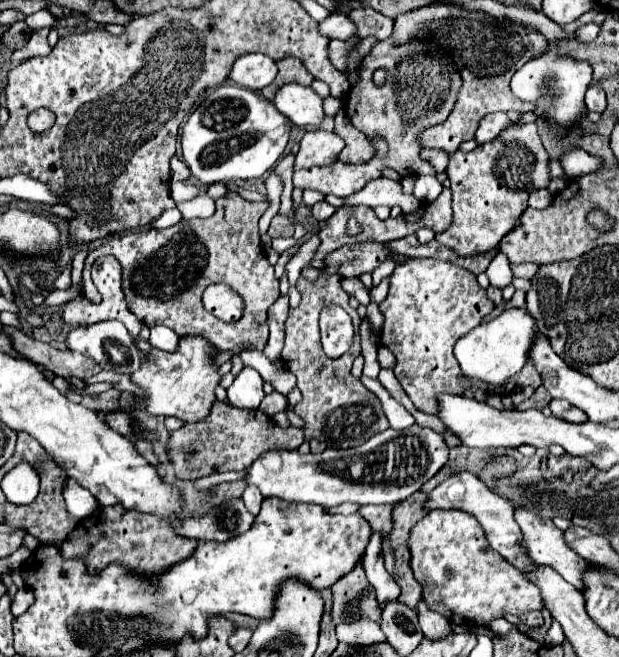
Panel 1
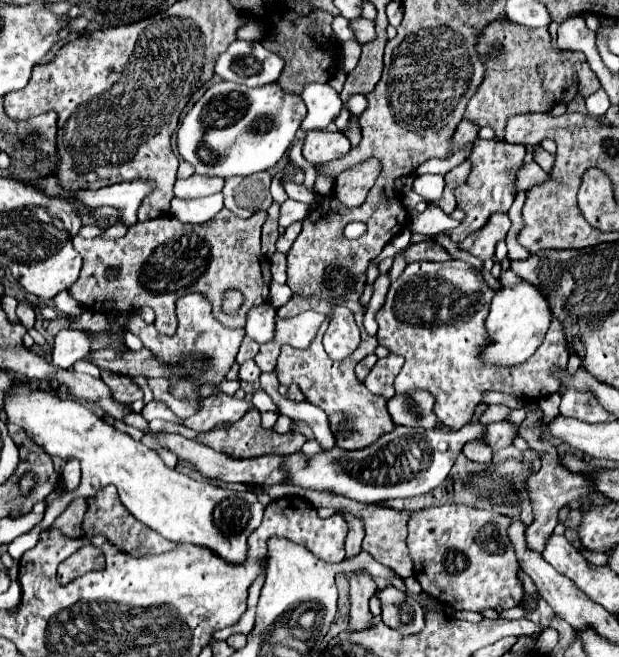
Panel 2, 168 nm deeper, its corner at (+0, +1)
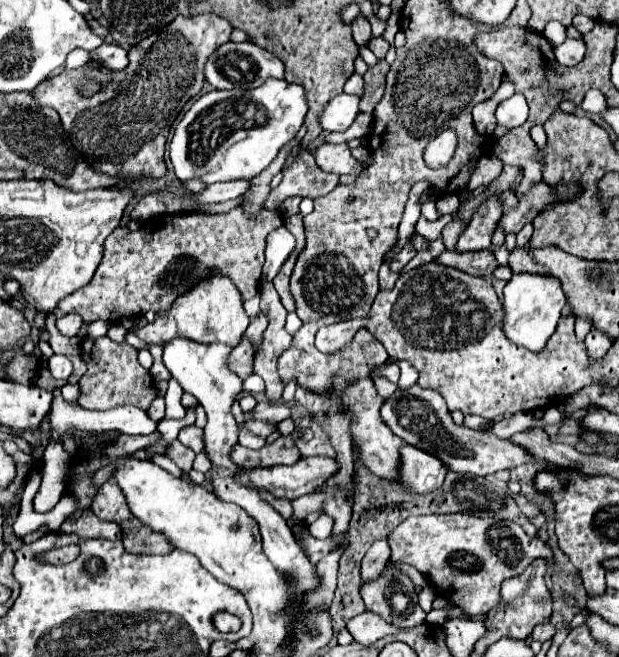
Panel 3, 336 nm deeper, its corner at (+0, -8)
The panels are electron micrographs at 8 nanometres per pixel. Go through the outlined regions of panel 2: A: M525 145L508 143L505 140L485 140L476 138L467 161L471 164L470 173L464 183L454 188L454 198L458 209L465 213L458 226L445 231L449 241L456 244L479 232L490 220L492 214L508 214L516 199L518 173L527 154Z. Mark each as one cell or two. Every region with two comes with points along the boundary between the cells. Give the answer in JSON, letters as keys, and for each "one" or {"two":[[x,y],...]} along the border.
{"A":"one"}

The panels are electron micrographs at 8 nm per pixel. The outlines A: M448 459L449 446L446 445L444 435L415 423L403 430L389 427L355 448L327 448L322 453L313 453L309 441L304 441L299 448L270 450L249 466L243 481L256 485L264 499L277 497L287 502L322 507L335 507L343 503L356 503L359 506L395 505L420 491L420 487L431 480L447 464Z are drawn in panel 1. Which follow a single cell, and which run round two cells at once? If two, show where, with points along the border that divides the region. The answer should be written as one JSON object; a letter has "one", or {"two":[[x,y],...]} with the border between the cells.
{"A":"one"}

